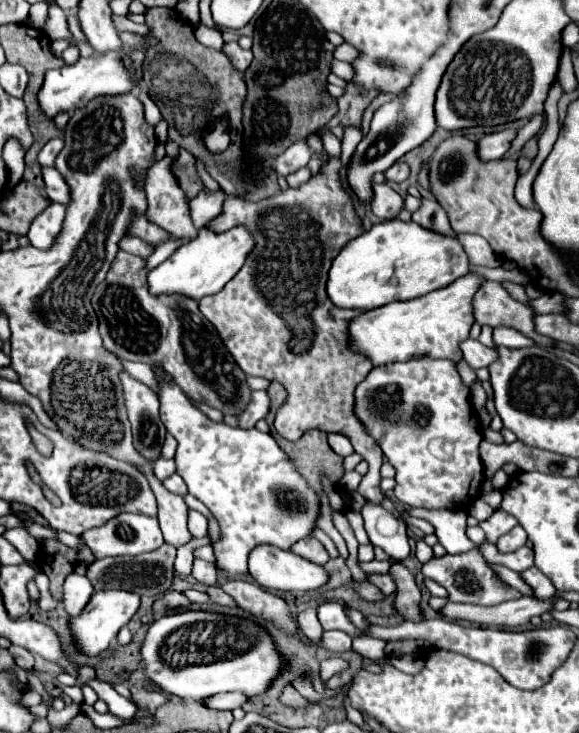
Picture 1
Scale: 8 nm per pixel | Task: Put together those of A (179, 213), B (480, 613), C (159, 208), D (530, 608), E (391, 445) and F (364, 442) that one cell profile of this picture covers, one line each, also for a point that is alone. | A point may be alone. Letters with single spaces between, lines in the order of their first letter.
A C
B D
E
F

